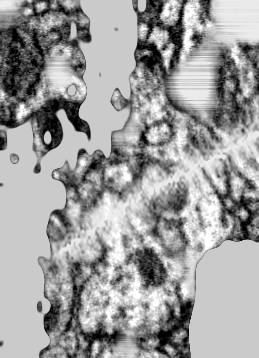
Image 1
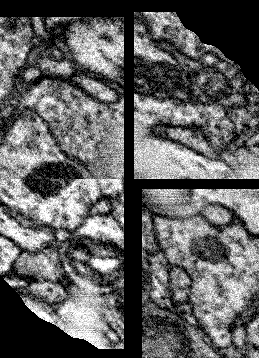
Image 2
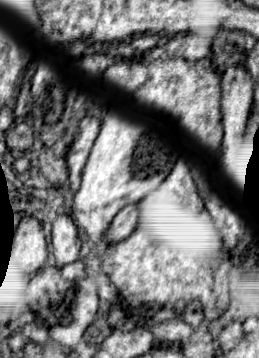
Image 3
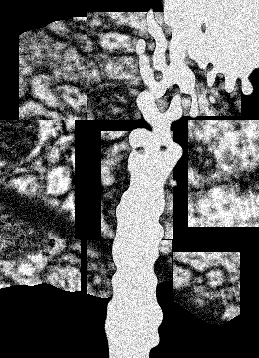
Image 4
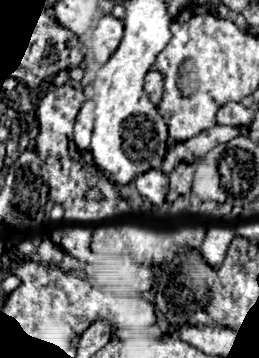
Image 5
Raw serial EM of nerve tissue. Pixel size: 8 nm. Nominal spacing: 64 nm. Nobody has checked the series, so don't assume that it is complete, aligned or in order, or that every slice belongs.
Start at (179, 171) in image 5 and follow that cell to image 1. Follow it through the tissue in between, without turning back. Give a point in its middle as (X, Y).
(93, 182)

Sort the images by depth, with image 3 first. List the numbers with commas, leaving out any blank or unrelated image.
3, 2, 5, 1, 4

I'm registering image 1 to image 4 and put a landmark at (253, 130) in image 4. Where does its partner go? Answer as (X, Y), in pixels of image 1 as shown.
(133, 328)

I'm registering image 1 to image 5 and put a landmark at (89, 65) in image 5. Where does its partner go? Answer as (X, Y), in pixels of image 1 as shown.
(241, 230)

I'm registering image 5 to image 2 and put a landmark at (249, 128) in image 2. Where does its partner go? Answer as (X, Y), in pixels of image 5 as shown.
(57, 73)

